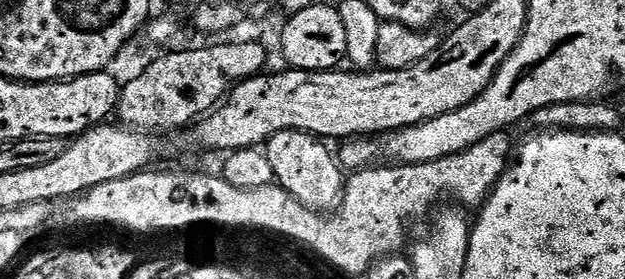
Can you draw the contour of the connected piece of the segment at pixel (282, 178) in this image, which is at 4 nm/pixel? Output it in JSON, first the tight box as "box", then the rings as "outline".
{"box":[264,129,344,211],"outline":[[[289,129],[272,135],[266,142],[264,151],[276,184],[288,195],[292,195],[306,209],[330,211],[337,206],[344,184],[344,170],[338,164],[335,154],[325,140],[313,137],[311,133]]]}

